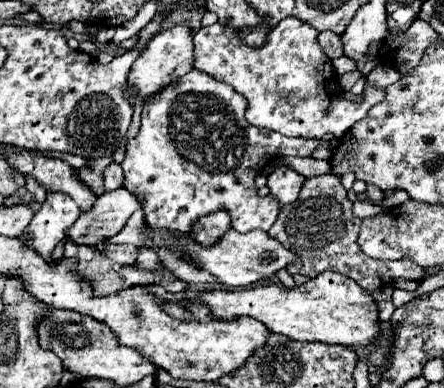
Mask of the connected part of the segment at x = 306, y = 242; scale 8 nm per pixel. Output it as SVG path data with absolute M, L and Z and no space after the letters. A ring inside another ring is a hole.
M323 174L307 178L299 198L289 206L283 206L277 222L269 228L269 234L283 242L289 250L293 250L301 260L289 266L291 274L303 274L307 278L315 278L317 274L331 270L341 272L355 280L367 292L375 292L381 286L391 284L397 278L419 280L425 278L425 270L417 266L411 258L401 258L397 262L391 260L373 260L369 258L357 244L357 230L361 220L351 212L351 200L343 198L345 190L341 188L341 180L335 174Z

